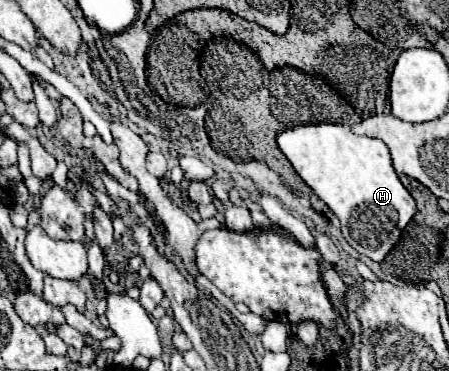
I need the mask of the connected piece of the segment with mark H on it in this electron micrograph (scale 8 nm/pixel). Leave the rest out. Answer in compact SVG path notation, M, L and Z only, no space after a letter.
M319 123L319 125L301 125L289 131L279 133L277 137L279 149L289 159L293 169L299 177L315 191L315 195L327 203L327 207L341 219L341 231L345 241L359 253L367 255L373 261L383 261L389 249L397 243L401 231L415 215L415 199L399 181L393 165L389 147L381 139L359 137L351 131L349 125L333 125L333 123Z

